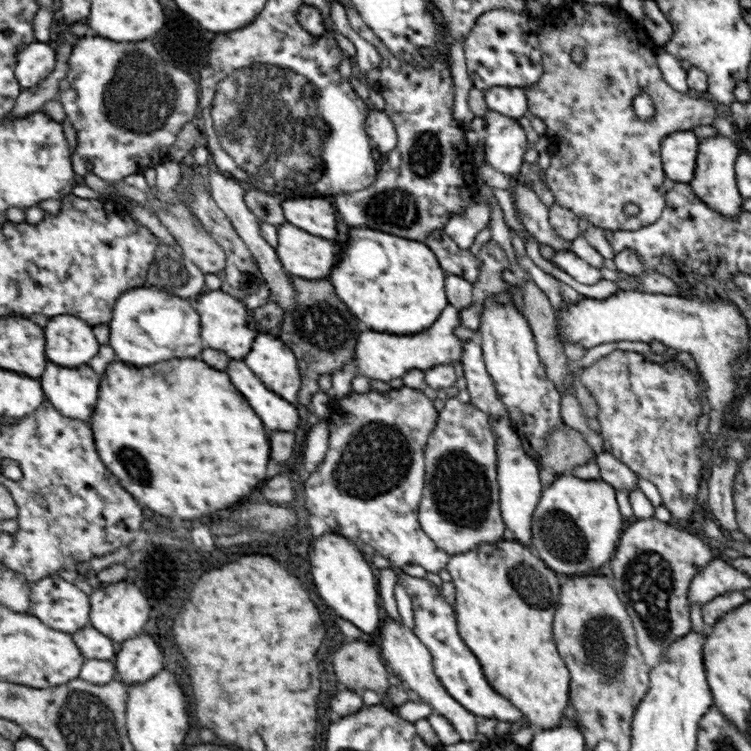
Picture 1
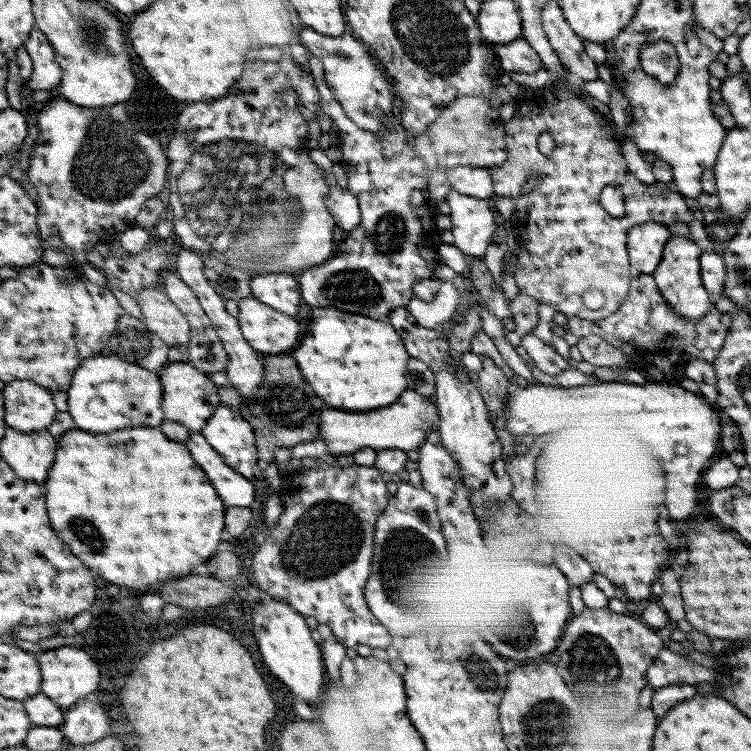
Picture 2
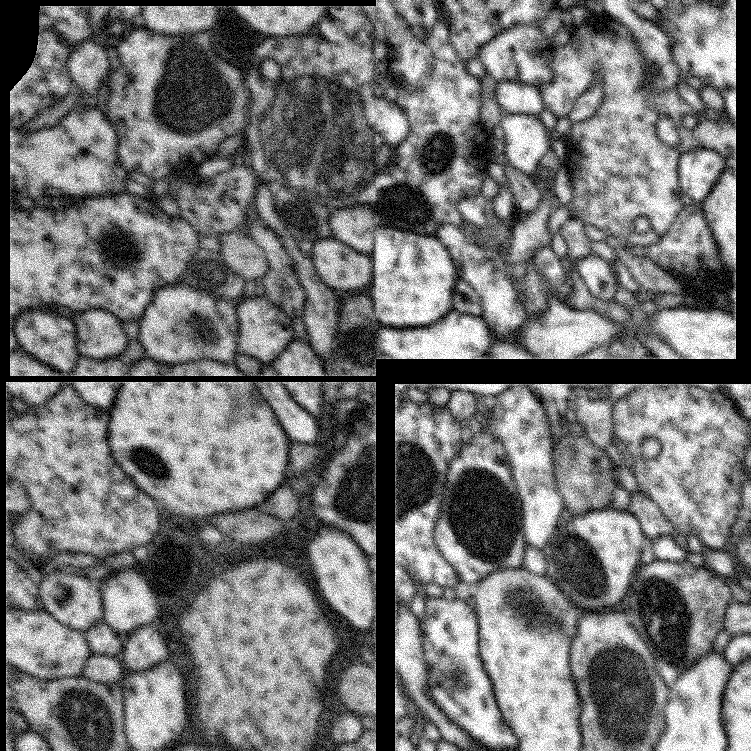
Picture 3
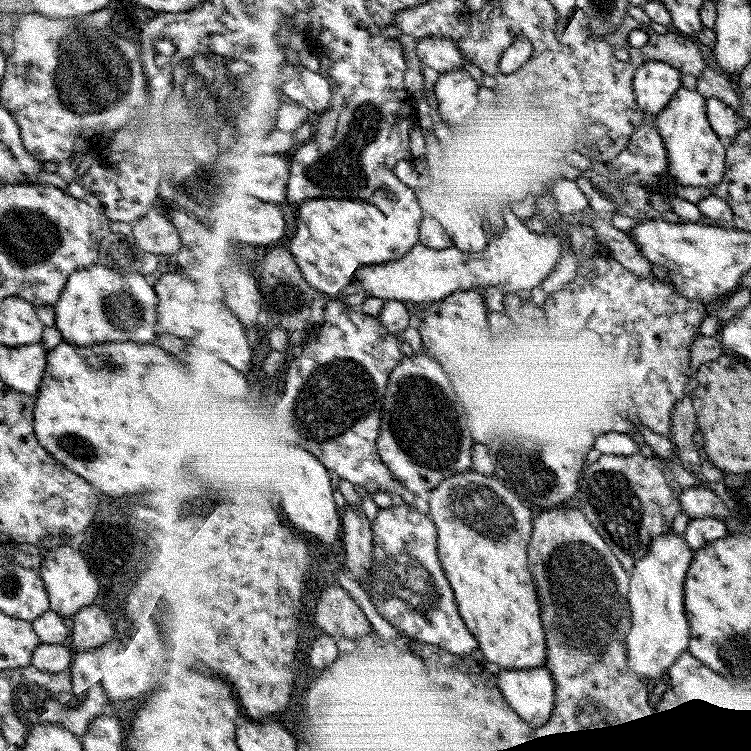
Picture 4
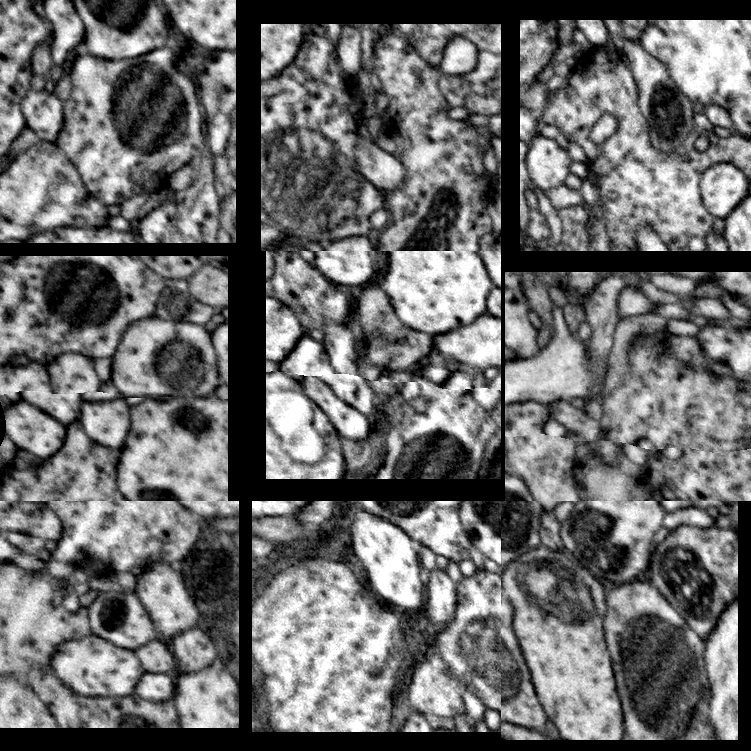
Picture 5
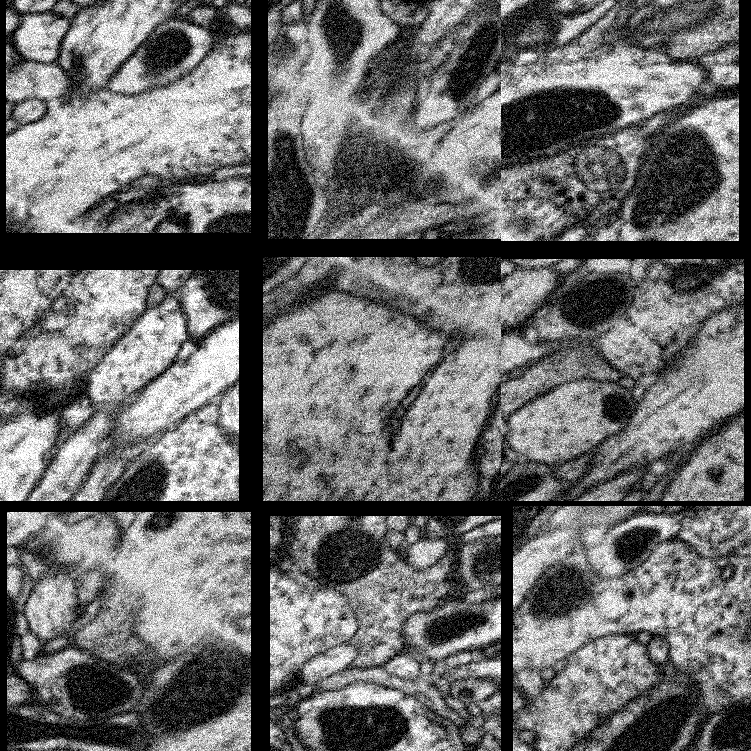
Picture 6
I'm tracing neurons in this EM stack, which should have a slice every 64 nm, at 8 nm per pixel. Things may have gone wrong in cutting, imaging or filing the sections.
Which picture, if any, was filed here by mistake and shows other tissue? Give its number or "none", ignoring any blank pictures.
6

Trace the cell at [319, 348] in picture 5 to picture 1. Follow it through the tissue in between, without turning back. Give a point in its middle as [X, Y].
[276, 364]

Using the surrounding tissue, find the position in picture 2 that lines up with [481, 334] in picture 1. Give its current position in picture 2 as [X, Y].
[438, 416]

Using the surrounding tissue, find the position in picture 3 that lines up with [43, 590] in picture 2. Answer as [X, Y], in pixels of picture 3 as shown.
[104, 519]

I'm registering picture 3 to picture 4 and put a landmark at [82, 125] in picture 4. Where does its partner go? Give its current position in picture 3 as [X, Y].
[182, 142]

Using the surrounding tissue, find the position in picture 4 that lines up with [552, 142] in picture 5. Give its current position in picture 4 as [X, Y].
[465, 67]

